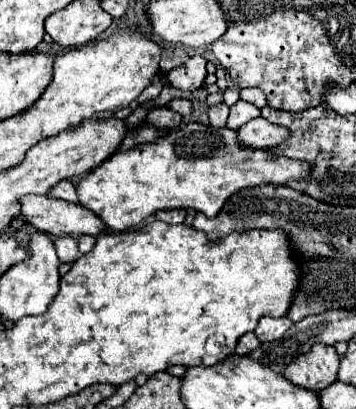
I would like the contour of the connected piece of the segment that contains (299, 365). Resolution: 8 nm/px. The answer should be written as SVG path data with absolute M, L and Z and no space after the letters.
M315 343L307 353L303 353L299 359L287 365L283 375L295 385L319 393L337 379L337 371L339 355L335 347Z

